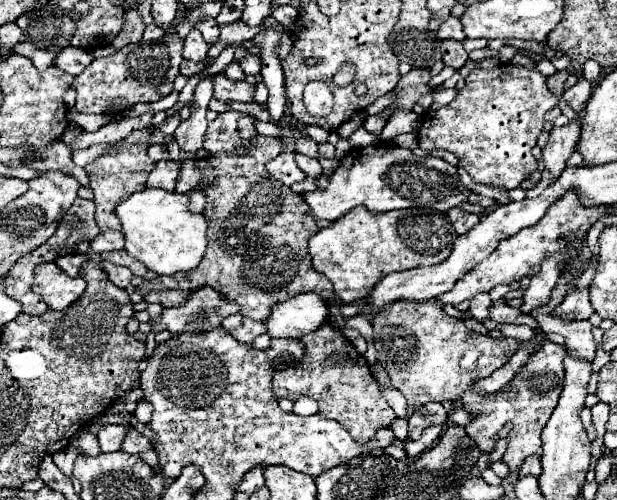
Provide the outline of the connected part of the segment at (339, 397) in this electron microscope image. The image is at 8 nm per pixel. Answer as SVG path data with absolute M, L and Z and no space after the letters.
M324 323L320 329L316 329L314 333L310 333L308 337L302 339L306 345L306 357L300 365L286 369L286 371L276 371L274 373L274 395L276 397L288 397L292 401L296 401L302 395L308 395L312 399L318 401L320 407L320 415L326 419L334 419L338 421L354 441L366 443L372 439L372 435L380 429L380 427L388 427L392 423L392 419L396 417L396 413L392 411L392 407L386 403L386 399L380 395L378 391L378 383L370 373L370 367L366 363L366 359L354 349L354 345L336 329L330 327L330 323Z

